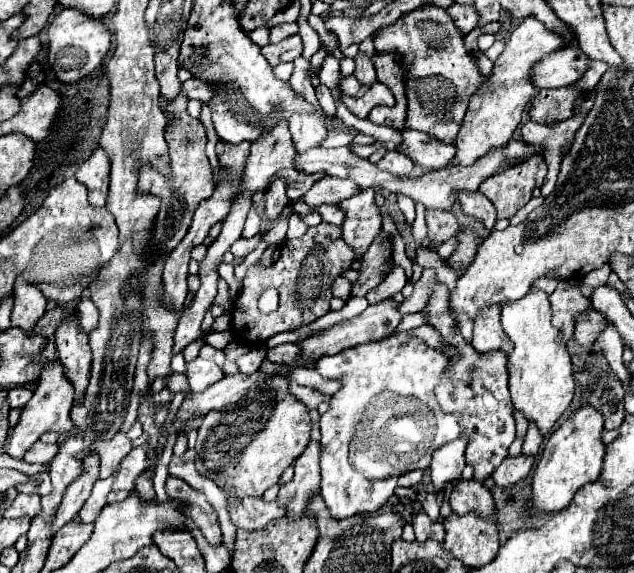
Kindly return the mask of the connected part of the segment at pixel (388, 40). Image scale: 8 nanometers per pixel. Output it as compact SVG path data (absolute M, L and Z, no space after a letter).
M426 20L418 22L416 28L420 30L420 36L394 36L392 26L382 26L374 32L374 46L380 54L390 52L400 58L408 100L406 128L430 134L444 144L454 144L462 128L470 96L484 86L486 76L480 74L476 58L464 48L464 36L460 30L458 36L454 36L454 46L446 46L448 36L442 24Z

